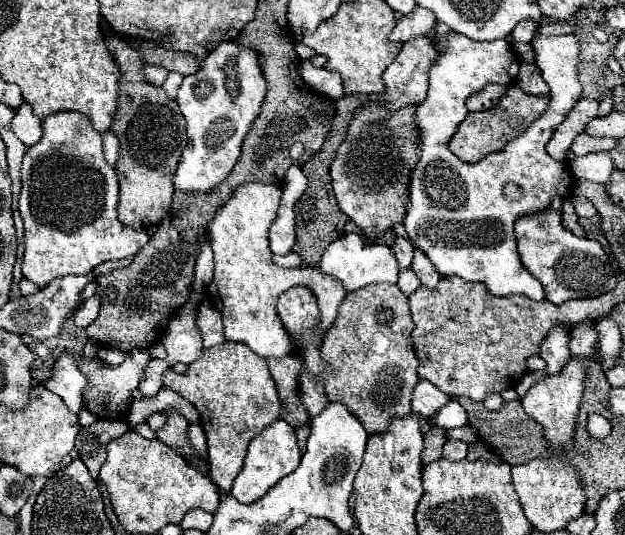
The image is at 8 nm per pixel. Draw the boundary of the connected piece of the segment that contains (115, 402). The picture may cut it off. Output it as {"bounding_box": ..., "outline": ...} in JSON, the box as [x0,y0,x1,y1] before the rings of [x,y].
{"bounding_box":[73,347,153,419],"outline":[[[135,347],[135,349],[131,349],[129,353],[131,353],[131,355],[125,357],[125,361],[123,361],[119,367],[109,367],[109,365],[101,363],[99,359],[85,359],[83,355],[73,353],[77,367],[79,367],[79,369],[85,373],[85,377],[89,379],[89,387],[87,387],[87,391],[85,391],[85,403],[83,403],[83,407],[85,407],[87,411],[95,413],[99,419],[119,419],[119,417],[127,411],[127,407],[129,407],[129,403],[131,403],[131,399],[133,399],[133,397],[131,397],[131,391],[137,389],[139,379],[141,379],[141,375],[143,375],[147,363],[153,359],[149,347]]]}

